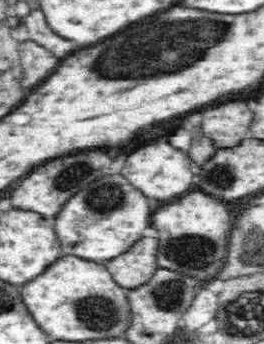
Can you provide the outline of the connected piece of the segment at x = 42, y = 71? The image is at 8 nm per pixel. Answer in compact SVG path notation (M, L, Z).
M31 40L19 44L22 70L21 84L24 88L41 84L59 66L59 58Z

